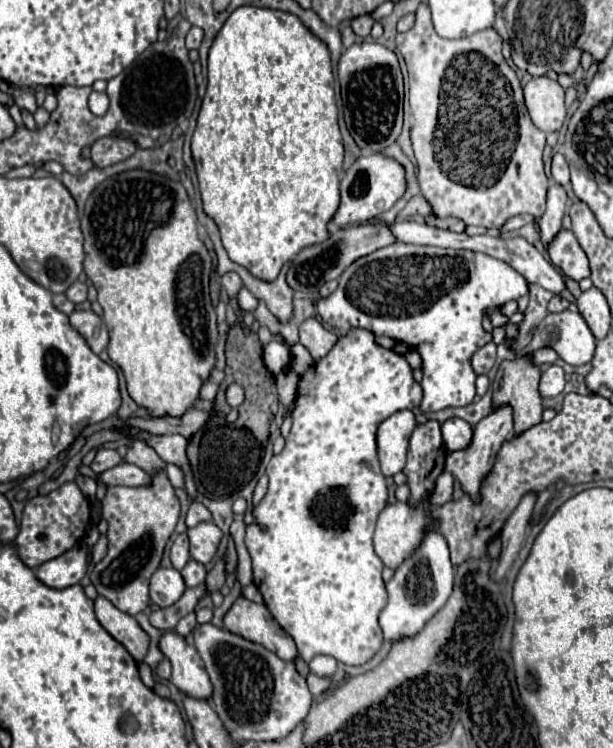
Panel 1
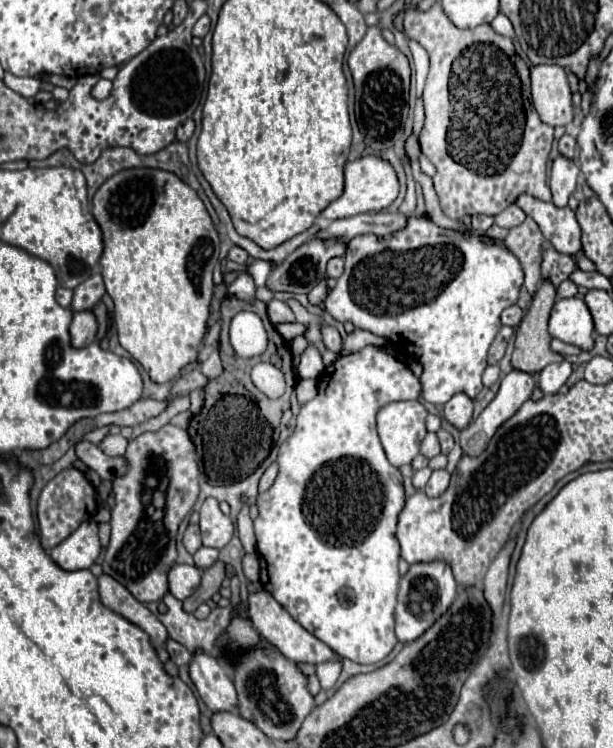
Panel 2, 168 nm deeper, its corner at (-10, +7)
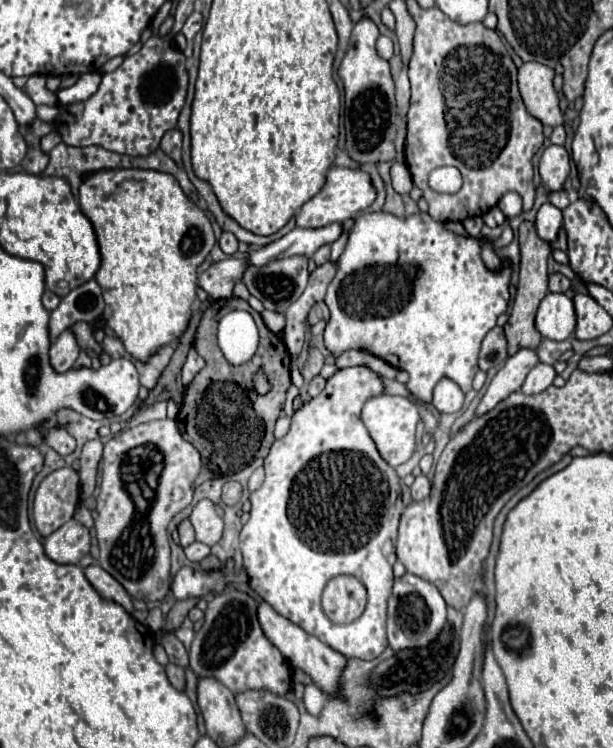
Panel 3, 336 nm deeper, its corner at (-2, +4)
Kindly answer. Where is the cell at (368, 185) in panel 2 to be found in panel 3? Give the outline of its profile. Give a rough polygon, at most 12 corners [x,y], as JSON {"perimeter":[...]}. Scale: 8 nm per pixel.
{"perimeter":[[331,166],[301,206],[299,228],[323,228],[369,208],[369,174]]}

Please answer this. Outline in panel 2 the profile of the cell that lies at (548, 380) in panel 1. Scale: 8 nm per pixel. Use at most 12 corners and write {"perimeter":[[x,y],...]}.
{"perimeter":[[569,361],[547,365],[539,373],[543,393],[557,393],[569,379]]}

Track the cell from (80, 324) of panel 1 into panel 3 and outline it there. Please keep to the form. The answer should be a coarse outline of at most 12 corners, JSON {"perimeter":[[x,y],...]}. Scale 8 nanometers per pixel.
{"perimeter":[[65,330],[49,348],[55,372],[67,372],[79,356],[71,330]]}

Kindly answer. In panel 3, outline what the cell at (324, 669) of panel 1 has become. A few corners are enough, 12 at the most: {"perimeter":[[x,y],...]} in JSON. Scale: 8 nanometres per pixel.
{"perimeter":[[315,684],[305,686],[303,704],[309,714],[323,710],[325,694]]}

